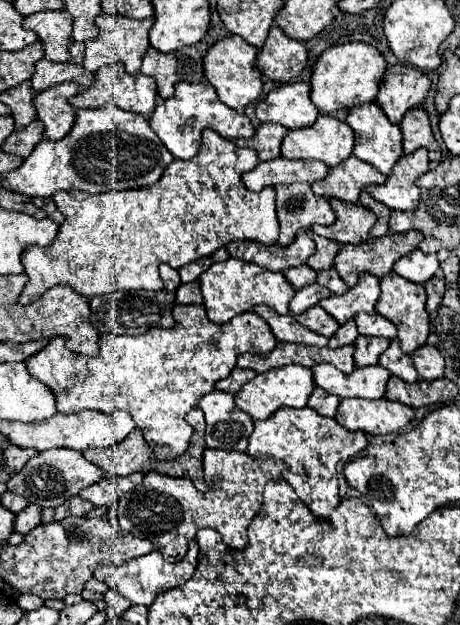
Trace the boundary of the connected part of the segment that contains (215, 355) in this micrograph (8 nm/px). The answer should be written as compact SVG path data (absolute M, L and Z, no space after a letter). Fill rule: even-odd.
M173 306L173 318L175 326L169 330L151 328L149 332L141 336L117 336L117 334L105 334L99 340L99 354L95 358L85 358L77 352L71 352L65 348L65 338L57 336L51 338L49 344L37 352L35 356L25 360L25 366L31 376L47 384L57 398L57 410L63 414L73 414L79 410L125 410L131 414L135 426L143 432L147 444L155 450L155 456L161 460L175 460L179 458L187 446L189 438L193 434L193 428L187 424L185 416L191 408L197 406L197 400L213 390L213 382L226 378L235 368L235 362L239 354L261 354L273 350L277 340L273 340L273 332L269 332L269 326L261 316L255 312L245 312L241 316L235 316L229 324L213 324L203 306Z

